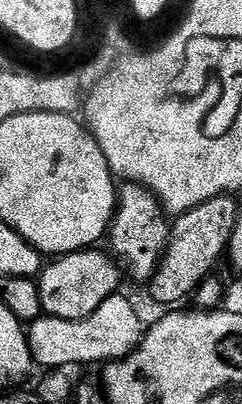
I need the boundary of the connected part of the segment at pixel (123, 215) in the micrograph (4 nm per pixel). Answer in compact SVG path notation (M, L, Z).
M129 182L120 189L117 197L117 213L113 216L113 225L109 227L107 244L110 244L108 247L112 255L127 269L128 275L130 272L135 279L148 282L161 264L169 244L170 227L170 217L157 197L140 184Z

